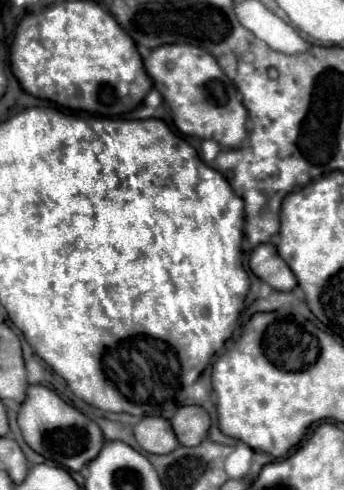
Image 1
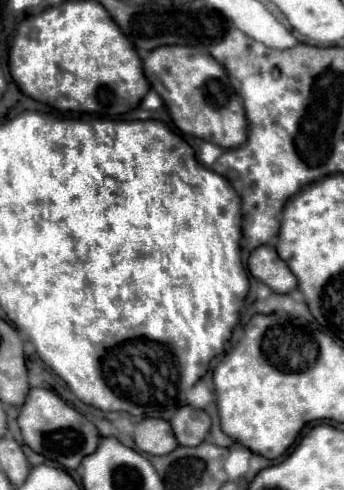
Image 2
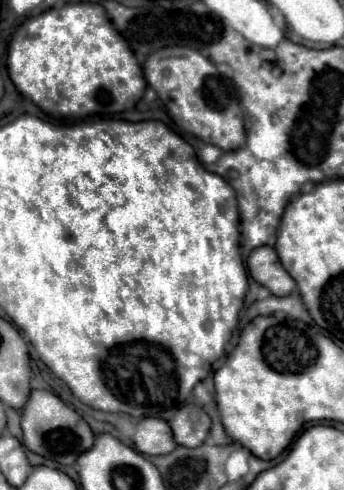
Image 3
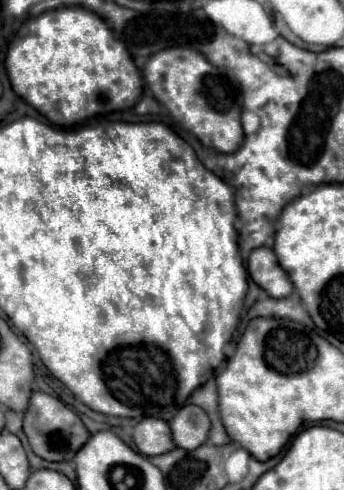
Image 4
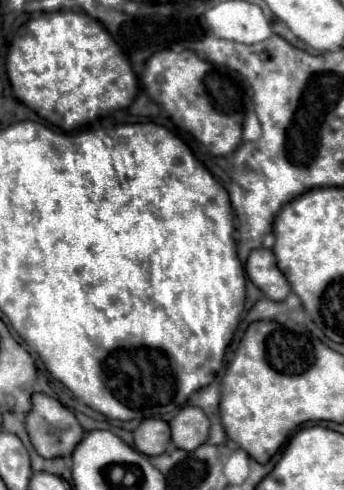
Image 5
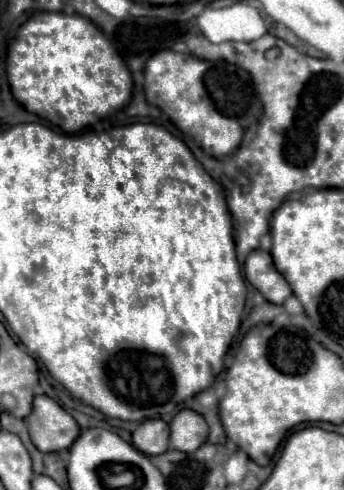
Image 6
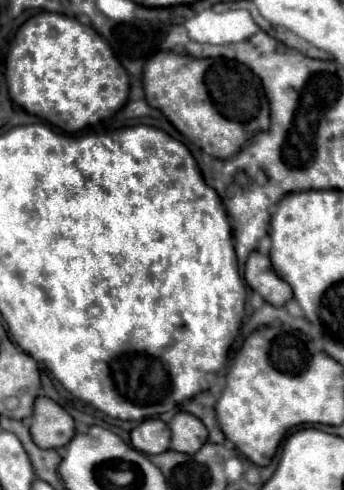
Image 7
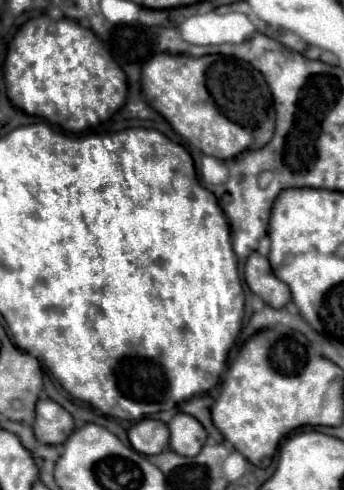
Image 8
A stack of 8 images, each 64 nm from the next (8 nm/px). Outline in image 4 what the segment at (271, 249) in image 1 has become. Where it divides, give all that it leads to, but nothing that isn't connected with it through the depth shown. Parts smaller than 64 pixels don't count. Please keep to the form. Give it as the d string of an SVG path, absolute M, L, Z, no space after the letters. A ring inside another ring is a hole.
M262 246L262 248L252 250L252 254L248 258L248 274L272 298L286 298L294 290L290 278L280 268L278 258L276 258L272 248Z

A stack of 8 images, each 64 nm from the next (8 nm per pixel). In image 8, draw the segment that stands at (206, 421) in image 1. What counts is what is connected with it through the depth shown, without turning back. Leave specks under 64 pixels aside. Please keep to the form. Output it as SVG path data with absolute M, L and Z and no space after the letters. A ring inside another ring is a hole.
M178 412L170 424L170 448L182 456L196 456L206 442L204 426L190 414Z

